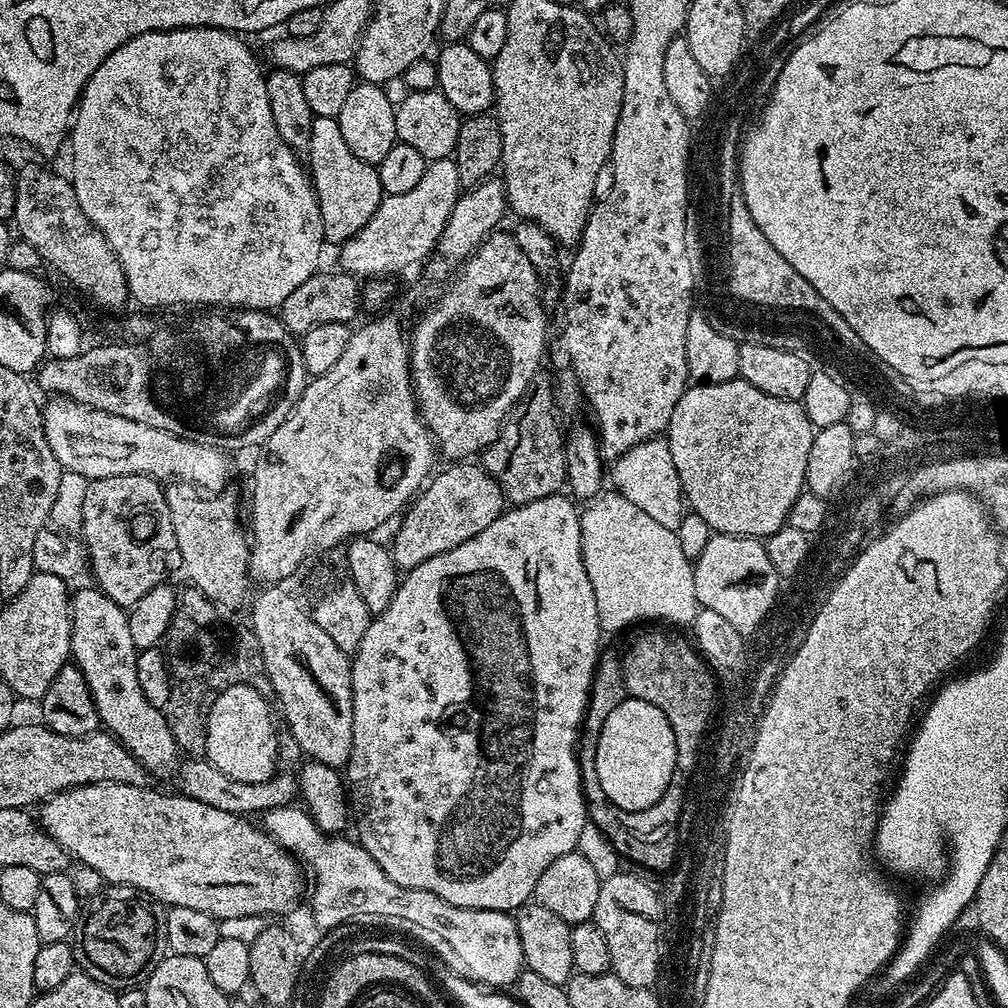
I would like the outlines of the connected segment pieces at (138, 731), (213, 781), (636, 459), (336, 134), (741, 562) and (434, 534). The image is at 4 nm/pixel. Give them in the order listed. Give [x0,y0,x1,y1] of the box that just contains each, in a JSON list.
[[71,586,178,773],[180,758,298,818],[612,438,686,530],[306,116,384,246],[694,534,782,634],[390,462,505,569]]

